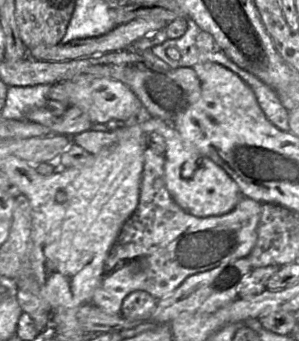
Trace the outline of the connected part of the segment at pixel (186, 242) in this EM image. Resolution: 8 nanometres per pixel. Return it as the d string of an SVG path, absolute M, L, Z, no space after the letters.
M147 148L141 179L139 203L121 232L105 262L104 273L96 288L92 305L110 315L121 315L124 299L136 290L143 290L161 300L176 290L189 276L205 272L232 260L247 257L257 240L261 203L251 198L241 198L234 209L224 215L197 217L183 210L171 197L164 180L164 154Z

